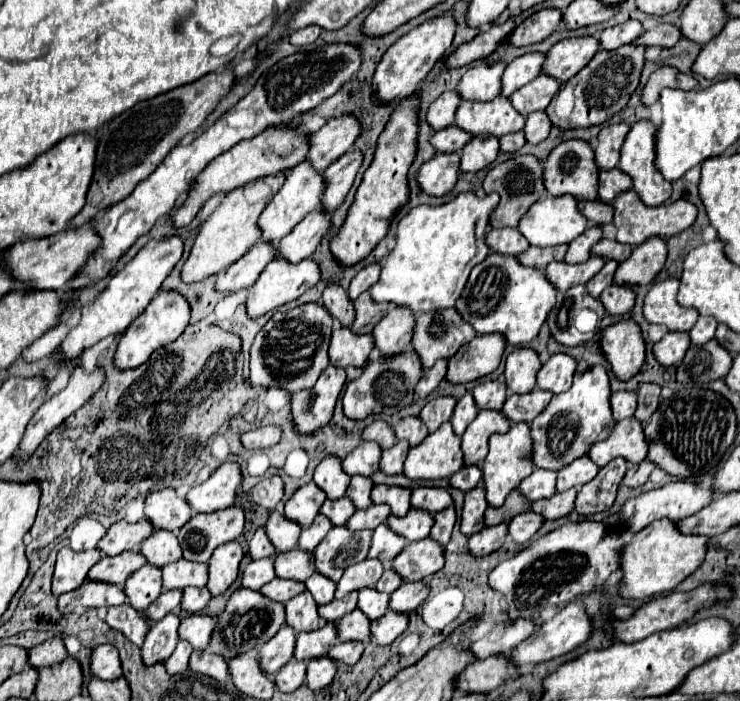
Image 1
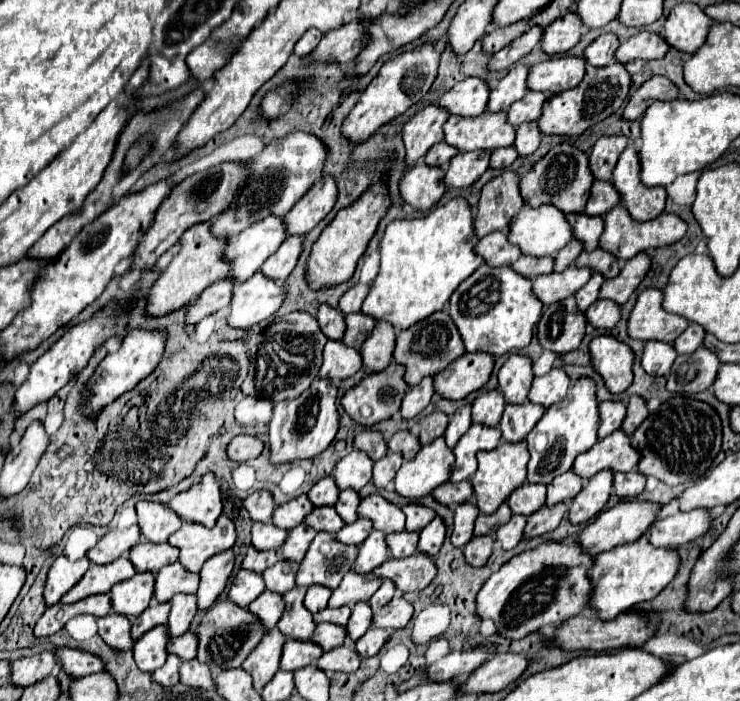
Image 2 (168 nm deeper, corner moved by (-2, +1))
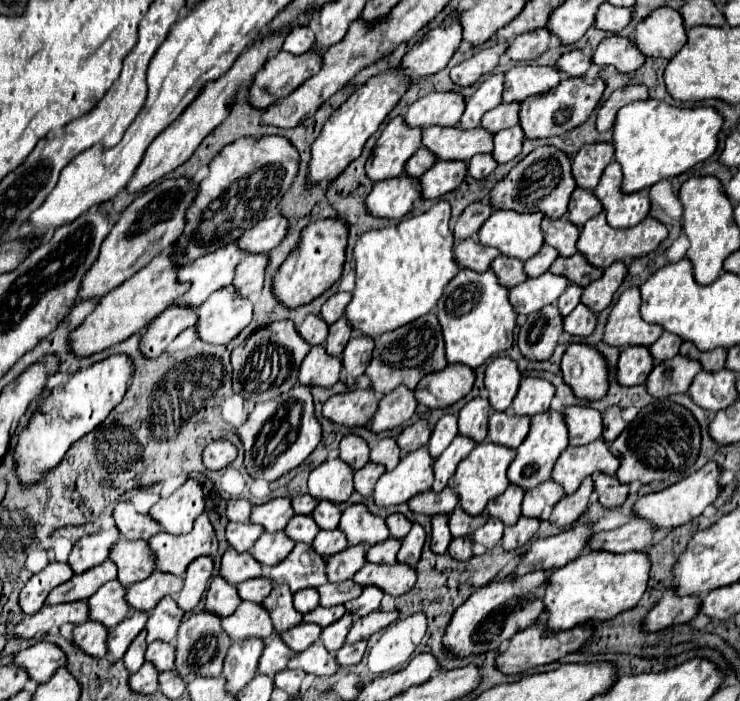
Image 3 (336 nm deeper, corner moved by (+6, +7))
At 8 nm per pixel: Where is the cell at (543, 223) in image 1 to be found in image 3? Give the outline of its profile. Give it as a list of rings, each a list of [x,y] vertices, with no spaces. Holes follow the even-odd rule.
[[[496,210],[486,222],[484,226],[480,228],[478,232],[478,240],[484,244],[484,246],[494,246],[498,248],[504,256],[512,256],[512,258],[520,258],[520,260],[528,260],[530,256],[538,254],[540,248],[544,246],[544,236],[542,236],[542,228],[540,228],[540,222],[542,222],[544,214],[542,212],[514,212],[514,210]]]

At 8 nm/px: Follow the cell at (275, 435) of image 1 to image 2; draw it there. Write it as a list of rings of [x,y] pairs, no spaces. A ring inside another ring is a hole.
[[[236,436],[236,438],[228,444],[226,452],[228,452],[228,458],[230,458],[230,460],[242,464],[242,462],[246,462],[246,460],[252,460],[252,458],[260,456],[262,448],[264,448],[264,444],[262,444],[258,438],[254,438],[254,436]]]

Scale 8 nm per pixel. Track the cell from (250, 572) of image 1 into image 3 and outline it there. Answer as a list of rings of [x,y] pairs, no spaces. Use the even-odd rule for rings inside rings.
[[[214,576],[210,590],[206,594],[204,610],[218,612],[218,616],[224,618],[224,616],[230,616],[230,612],[234,612],[240,602],[242,600],[238,596],[238,588],[228,580],[222,580],[222,576]]]

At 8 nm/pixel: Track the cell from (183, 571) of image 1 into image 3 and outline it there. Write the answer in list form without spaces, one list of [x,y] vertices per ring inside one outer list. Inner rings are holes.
[[[154,570],[148,578],[140,580],[138,584],[132,584],[128,588],[126,600],[128,600],[128,604],[132,608],[150,612],[154,608],[154,604],[158,604],[158,600],[162,596],[178,594],[182,590],[182,584],[184,584],[184,580],[180,576]]]

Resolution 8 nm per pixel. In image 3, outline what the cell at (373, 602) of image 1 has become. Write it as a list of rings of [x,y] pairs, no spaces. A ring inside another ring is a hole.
[[[346,612],[338,622],[326,626],[326,628],[322,630],[322,636],[320,636],[320,638],[322,638],[324,646],[326,646],[330,652],[336,652],[336,650],[346,642],[346,636],[348,636],[350,628],[352,628],[352,614]]]

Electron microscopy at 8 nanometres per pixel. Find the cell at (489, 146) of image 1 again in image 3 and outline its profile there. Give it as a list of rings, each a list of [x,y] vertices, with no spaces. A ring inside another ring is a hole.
[[[436,160],[430,170],[420,178],[422,198],[440,198],[460,186],[468,174],[464,160]]]

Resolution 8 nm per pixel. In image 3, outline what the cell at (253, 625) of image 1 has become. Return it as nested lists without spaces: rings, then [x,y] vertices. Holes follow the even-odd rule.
[[[202,610],[202,612],[192,614],[188,620],[180,624],[178,640],[176,640],[176,670],[182,676],[188,676],[192,672],[200,676],[220,676],[222,674],[222,664],[224,664],[228,648],[232,646],[232,640],[224,632],[220,622],[222,618],[218,614]]]

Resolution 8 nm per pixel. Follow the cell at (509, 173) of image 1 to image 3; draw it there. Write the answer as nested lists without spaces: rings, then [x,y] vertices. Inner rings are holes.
[[[472,202],[460,216],[458,224],[454,226],[454,236],[458,240],[464,240],[464,238],[470,238],[474,236],[480,226],[490,218],[490,214],[494,212],[494,206],[484,206],[482,202]]]

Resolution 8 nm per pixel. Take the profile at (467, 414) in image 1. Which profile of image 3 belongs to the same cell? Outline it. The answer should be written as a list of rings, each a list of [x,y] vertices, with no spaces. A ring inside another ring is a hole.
[[[444,414],[434,430],[432,430],[432,438],[428,442],[428,450],[430,450],[430,456],[438,458],[440,452],[452,442],[452,438],[458,434],[458,418],[454,414]]]

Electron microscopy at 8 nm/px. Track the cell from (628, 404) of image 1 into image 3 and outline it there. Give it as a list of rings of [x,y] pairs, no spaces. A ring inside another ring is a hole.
[[[566,406],[564,410],[570,446],[582,446],[602,436],[602,412],[590,406]]]

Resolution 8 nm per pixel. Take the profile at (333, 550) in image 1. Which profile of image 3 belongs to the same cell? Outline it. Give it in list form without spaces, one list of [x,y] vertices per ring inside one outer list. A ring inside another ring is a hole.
[[[296,544],[286,560],[266,568],[264,574],[272,578],[274,584],[288,584],[292,592],[302,588],[318,588],[328,582],[326,558],[310,544]]]

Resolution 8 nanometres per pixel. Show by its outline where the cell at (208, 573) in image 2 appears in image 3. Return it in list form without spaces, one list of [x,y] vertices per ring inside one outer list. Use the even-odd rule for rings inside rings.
[[[200,556],[198,560],[190,562],[190,568],[186,570],[186,576],[184,576],[184,588],[176,598],[180,608],[184,608],[184,610],[196,608],[196,604],[200,602],[200,598],[206,590],[208,580],[212,578],[212,572],[214,572],[212,556]]]

